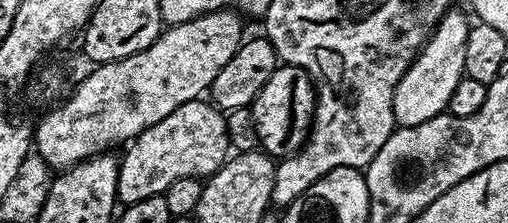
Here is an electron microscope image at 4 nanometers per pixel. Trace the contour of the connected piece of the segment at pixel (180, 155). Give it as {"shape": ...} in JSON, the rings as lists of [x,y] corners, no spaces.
{"shape":[[[208,99],[182,103],[162,123],[154,123],[142,131],[127,146],[124,157],[119,158],[120,170],[116,195],[121,206],[150,199],[156,193],[168,190],[170,183],[187,177],[207,179],[220,170],[230,156],[225,114]]]}

